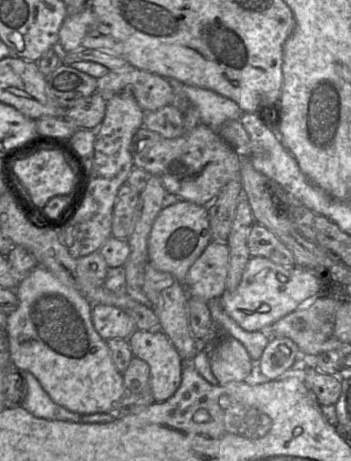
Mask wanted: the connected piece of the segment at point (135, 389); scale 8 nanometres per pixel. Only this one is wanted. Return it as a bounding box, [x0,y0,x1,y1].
[82,357,155,422]

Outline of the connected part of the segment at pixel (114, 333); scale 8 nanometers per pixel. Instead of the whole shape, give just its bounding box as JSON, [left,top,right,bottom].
[91,304,137,340]

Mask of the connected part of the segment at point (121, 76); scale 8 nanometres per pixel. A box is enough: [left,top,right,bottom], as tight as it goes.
[97,67,174,113]

